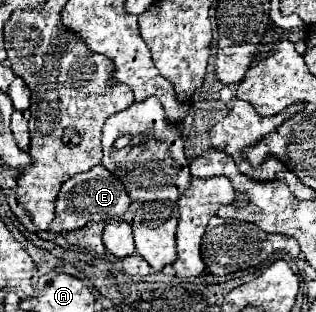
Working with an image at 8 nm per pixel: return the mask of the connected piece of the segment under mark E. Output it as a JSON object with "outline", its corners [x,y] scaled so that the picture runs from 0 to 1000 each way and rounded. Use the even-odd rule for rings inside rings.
{"outline":[[[301,532],[282,551],[244,558],[218,571],[187,615],[180,635],[180,673],[174,673],[174,705],[155,718],[155,744],[225,744],[250,737],[282,712],[358,712],[364,699],[389,692],[415,654],[415,635],[396,609],[396,596],[351,558],[339,551],[332,532]]]}

